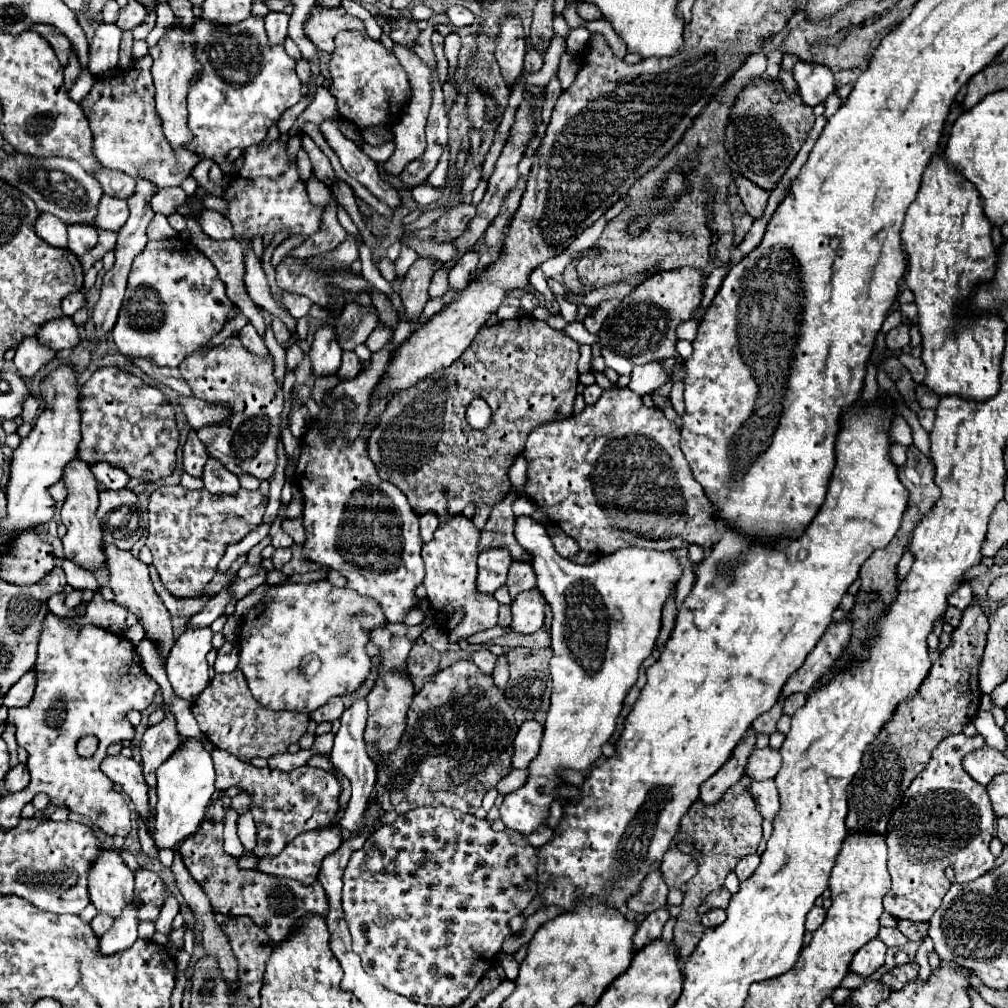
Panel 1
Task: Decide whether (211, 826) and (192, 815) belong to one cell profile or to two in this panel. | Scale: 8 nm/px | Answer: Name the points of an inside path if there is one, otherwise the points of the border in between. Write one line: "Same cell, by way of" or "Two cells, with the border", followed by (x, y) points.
Two cells, with the border (179, 848), (180, 843), (183, 843), (187, 838), (190, 838), (193, 834), (197, 833), (197, 830), (201, 827), (201, 822), (205, 819), (205, 816)

